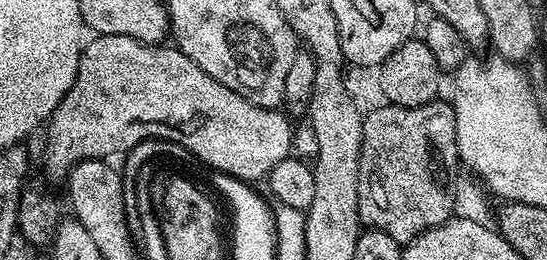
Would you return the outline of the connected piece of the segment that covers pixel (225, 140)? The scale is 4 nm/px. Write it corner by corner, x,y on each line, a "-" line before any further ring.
97,35
92,39
94,41
90,45
88,42
81,50
81,62
77,64
75,83
67,91
67,95
59,103
59,107
47,122
47,130
49,129
49,142
45,145
45,173
47,176
61,177
61,179
68,178
74,165
81,161
109,159
112,158
112,153
125,155
129,150
150,139
179,144
186,149
189,155
193,157
195,155
203,164
210,165
211,170
225,173
227,176
237,177
238,180
248,183
256,183
255,181
259,180
260,177
261,180
268,178
271,167
275,167
275,163
279,163
284,157
290,156
292,149
289,148
293,145
293,129
289,126
288,119
290,120
290,118
284,112
277,109
261,109
255,103
248,101
243,95
231,91
231,87
211,79
211,75
207,75
207,71
203,71
203,67
199,67
180,49
176,47
165,49
164,44
145,45
142,41
136,41
134,37
128,37
127,35

